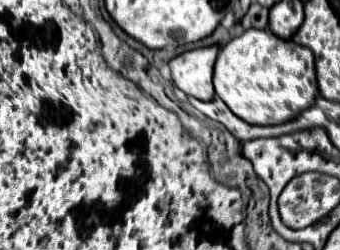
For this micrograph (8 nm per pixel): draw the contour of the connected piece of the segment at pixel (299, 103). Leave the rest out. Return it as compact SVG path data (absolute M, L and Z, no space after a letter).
M248 29L228 41L214 65L216 95L246 123L278 125L314 105L318 95L314 55L308 47L282 39L268 29Z

